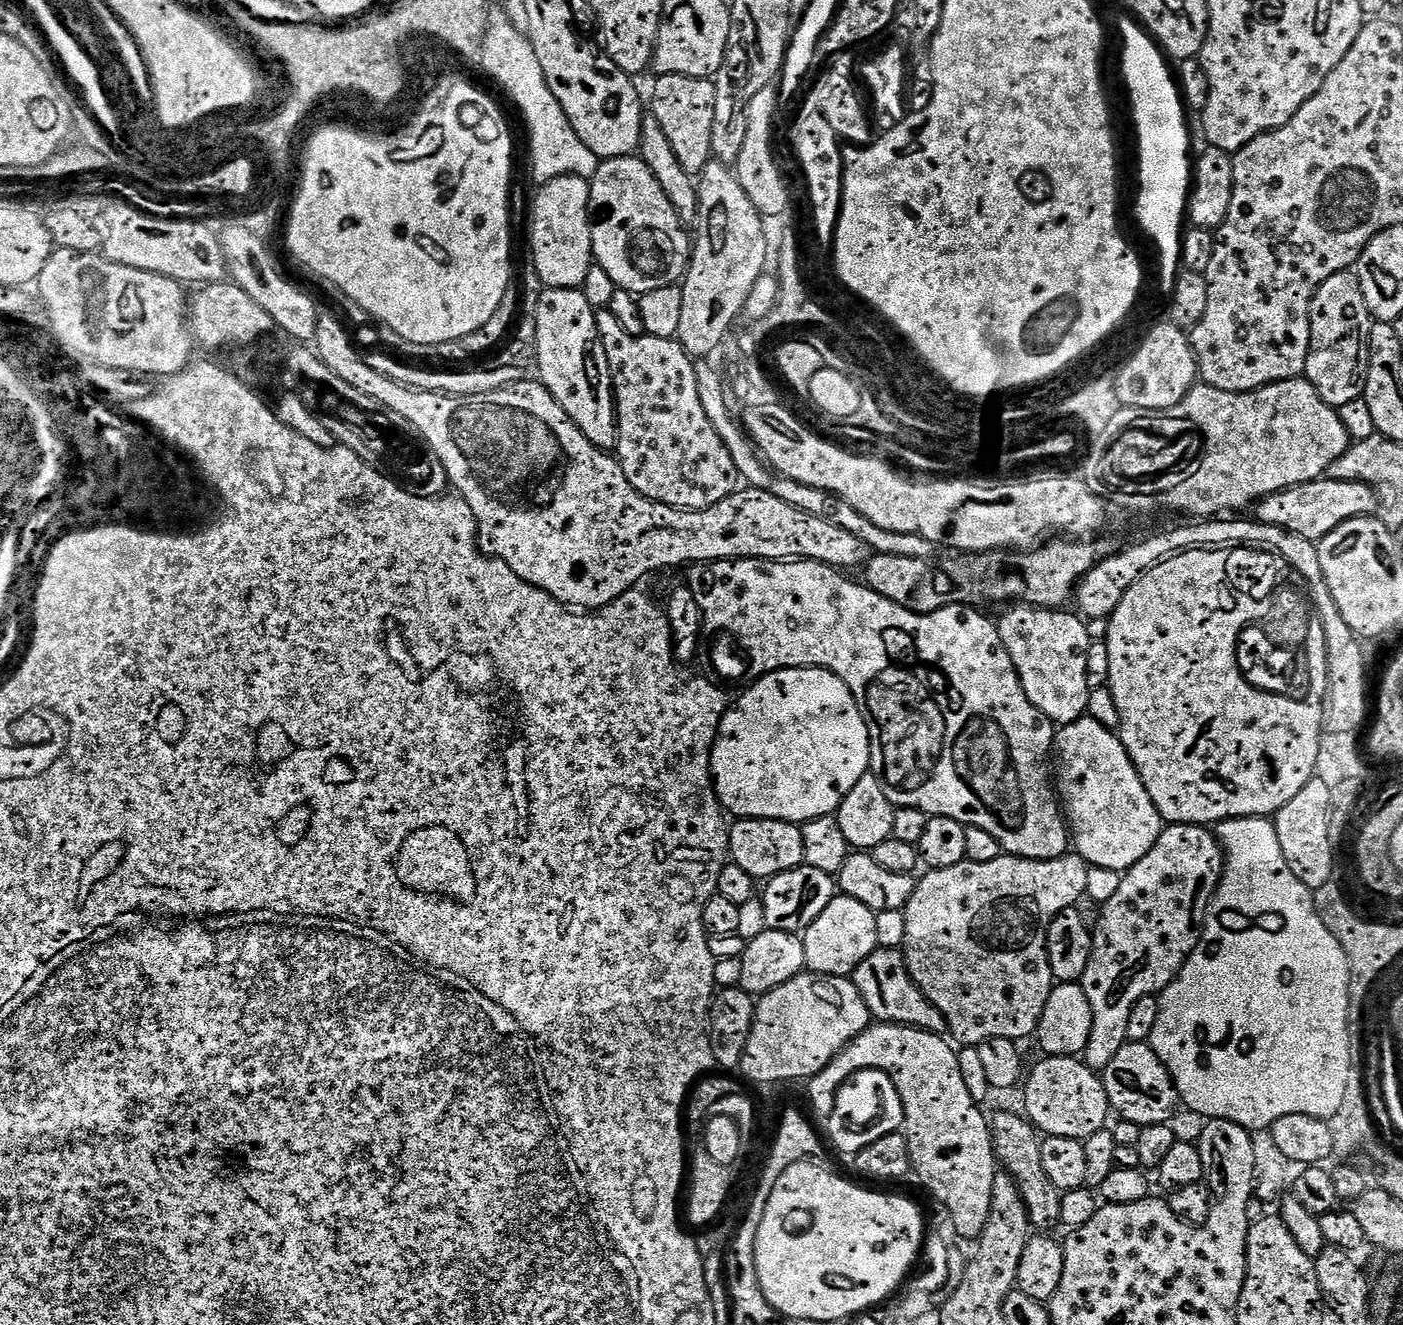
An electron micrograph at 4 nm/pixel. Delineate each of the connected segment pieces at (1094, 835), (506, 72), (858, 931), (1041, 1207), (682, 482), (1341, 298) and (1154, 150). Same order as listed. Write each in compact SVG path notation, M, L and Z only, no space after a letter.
M1089 716L1063 725L1054 745L1054 787L1065 811L1075 853L1091 867L1127 871L1146 856L1161 836L1164 821L1160 811L1133 766L1119 735Z
M492 6L488 10L488 29L484 43L478 53L484 68L504 87L504 92L520 107L524 120L528 123L528 144L532 147L532 176L537 185L548 184L554 178L580 176L591 181L598 170L600 157L574 134L574 126L566 118L558 98L550 94L550 86L538 66L538 54L534 54L531 39L525 33L514 30L514 22L504 12L503 7Z
M838 894L832 899L830 906L826 906L826 910L822 910L822 914L818 914L814 922L810 922L808 929L802 933L802 939L804 966L807 971L827 976L851 977L853 970L862 962L866 962L866 958L870 958L870 954L877 947L876 913L858 898Z
M1019 1111L1016 1112L1000 1112L996 1117L994 1115L991 1117L990 1127L996 1159L1002 1165L1003 1171L1014 1178L1024 1204L1028 1208L1028 1217L1032 1220L1033 1229L1052 1230L1052 1227L1060 1224L1062 1194L1054 1186L1054 1182L1050 1182L1046 1174L1046 1166L1042 1166L1041 1137L1032 1127L1032 1121L1021 1115Z
M610 310L597 311L596 325L598 326L598 334L602 338L602 346L606 350L606 358L612 375L612 394L616 401L616 447L614 455L619 460L630 486L634 486L634 490L638 490L638 494L642 494L648 499L665 503L666 506L684 508L686 511L706 510L710 506L722 502L722 498L726 498L730 493L737 491L741 479L734 466L734 458L730 458L730 450L726 450L722 438L718 438L718 430L714 430L714 426L710 424L710 418L706 416L706 410L702 408L702 398L698 396L696 364L693 357L689 356L686 349L680 345L679 339L667 340L666 338L654 338L647 334L642 336L626 334L626 330L622 330L622 326L618 326L618 318L614 318L614 314Z
M1355 271L1339 272L1326 278L1326 282L1322 282L1319 290L1312 295L1310 350L1304 376L1331 408L1344 410L1347 404L1361 399L1362 361L1366 356L1366 341L1373 323L1372 311L1366 306Z
M1128 24L1128 28L1124 28L1124 32L1128 32L1124 68L1128 68L1132 96L1136 96L1136 120L1140 120L1140 140L1144 140L1144 192L1140 192L1140 220L1144 220L1148 232L1160 240L1164 260L1172 264L1172 260L1182 260L1182 229L1186 224L1188 198L1194 183L1194 160L1188 157L1192 152L1192 140L1188 137L1188 120L1184 117L1180 88L1168 69L1165 53L1140 24L1135 28L1132 26Z

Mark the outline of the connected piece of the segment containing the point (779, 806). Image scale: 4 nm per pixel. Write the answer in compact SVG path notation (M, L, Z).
M783 668L777 672L771 672L765 676L760 677L759 680L749 683L749 688L741 694L740 697L735 697L734 703L729 707L727 714L722 718L720 723L720 729L716 735L716 745L712 747L712 782L716 785L716 794L720 797L720 803L729 813L733 812L733 817L747 818L749 820L785 820L787 824L795 824L797 826L803 826L810 820L820 819L823 816L831 816L840 807L840 803L846 798L846 794L850 794L850 790L854 790L854 786L860 781L860 779L866 775L869 775L870 768L868 763L873 763L874 749L872 747L872 739L870 738L870 730L868 729L868 722L864 714L863 707L859 700L856 699L856 695L852 693L852 688L846 682L842 682L842 678L838 678L832 672L826 671L825 668Z

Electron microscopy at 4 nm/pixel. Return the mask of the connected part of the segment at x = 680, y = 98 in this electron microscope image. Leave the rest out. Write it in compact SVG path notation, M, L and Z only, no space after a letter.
M662 76L652 88L650 112L657 118L662 131L669 139L680 163L681 173L699 177L713 159L712 135L714 134L714 106L716 85L711 79L689 76Z

